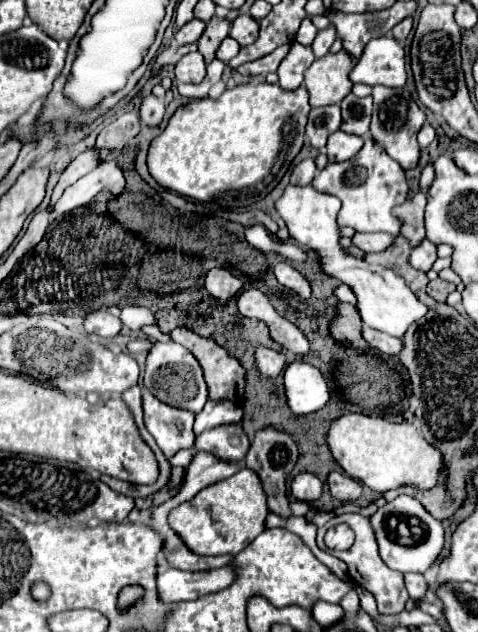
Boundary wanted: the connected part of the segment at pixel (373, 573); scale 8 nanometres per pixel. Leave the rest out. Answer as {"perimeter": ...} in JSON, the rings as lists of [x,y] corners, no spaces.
{"perimeter":[[[341,514],[341,516],[333,516],[331,518],[331,526],[345,522],[353,532],[355,532],[355,542],[349,550],[345,552],[333,552],[333,556],[337,556],[339,560],[343,560],[347,564],[347,576],[361,588],[369,590],[375,600],[377,600],[377,608],[381,614],[397,614],[405,610],[405,602],[409,600],[405,582],[403,582],[403,574],[395,572],[391,568],[385,566],[385,562],[381,560],[379,552],[377,552],[377,542],[375,542],[375,532],[371,528],[369,518],[361,516],[361,514]]]}

